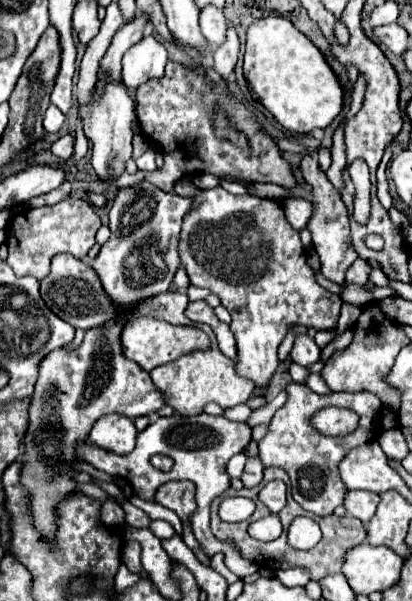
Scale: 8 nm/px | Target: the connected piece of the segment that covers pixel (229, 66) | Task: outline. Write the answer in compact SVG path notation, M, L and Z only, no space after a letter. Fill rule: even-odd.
M228 22L228 30L226 30L226 40L216 48L214 52L214 70L224 78L230 80L230 72L234 72L236 66L236 58L238 58L238 34L234 30L234 24Z

